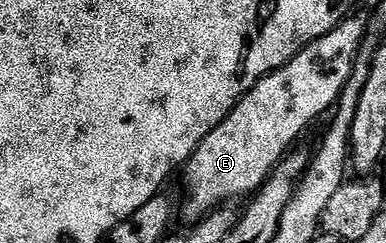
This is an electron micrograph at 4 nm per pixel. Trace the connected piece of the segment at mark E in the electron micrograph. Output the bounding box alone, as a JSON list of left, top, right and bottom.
[180,18,366,221]

